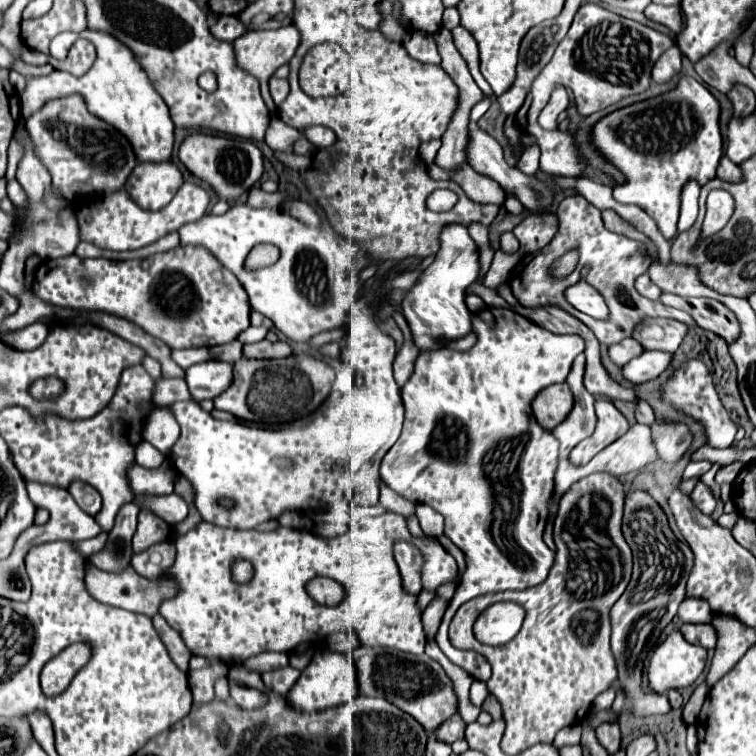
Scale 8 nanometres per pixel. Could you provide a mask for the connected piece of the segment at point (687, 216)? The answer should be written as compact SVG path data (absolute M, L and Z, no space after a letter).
M689 181L689 183L685 183L685 187L681 191L681 213L679 213L679 223L677 223L679 231L689 229L697 219L699 189L701 187L697 185L697 181Z

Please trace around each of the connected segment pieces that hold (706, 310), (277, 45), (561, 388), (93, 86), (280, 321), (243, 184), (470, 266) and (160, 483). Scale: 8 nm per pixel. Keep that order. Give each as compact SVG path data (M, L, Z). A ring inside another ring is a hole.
M663 293L661 303L677 307L693 317L693 321L707 331L717 333L727 343L735 341L739 335L739 323L735 315L715 299L695 299L695 297L677 297L673 293Z
M287 25L281 29L273 29L273 31L247 31L243 37L239 37L237 41L233 41L235 45L235 57L237 57L237 65L249 73L253 73L259 81L261 81L261 95L269 109L270 113L276 111L277 106L274 104L269 92L269 77L285 63L291 61L291 57L295 55L297 47L301 43L301 33L297 31L295 25Z
M557 383L543 389L533 401L533 415L545 427L557 427L573 409L573 393L567 383Z
M85 29L81 33L61 33L51 41L51 55L57 59L67 57L69 47L77 37L89 39L97 47L97 59L93 67L83 75L75 77L67 71L53 71L45 77L29 77L27 87L21 93L21 115L27 119L33 111L37 111L45 101L65 97L77 93L85 97L87 109L99 119L107 121L115 129L119 129L133 145L133 151L139 161L169 161L173 153L173 121L169 117L169 109L163 97L155 91L147 73L133 57L131 49L121 45L113 35Z
M237 203L224 215L214 216L208 214L199 220L199 223L183 225L178 233L180 244L183 247L187 247L187 245L205 247L225 269L229 269L239 279L243 289L247 291L251 307L255 311L259 311L261 315L269 317L273 321L273 325L287 339L291 339L291 341L309 341L313 335L337 329L337 327L341 327L345 323L349 307L355 301L355 297L349 293L347 275L341 273L337 263L335 263L335 247L333 247L333 243L325 237L325 233L319 227L309 227L309 225L297 221L295 217L283 213L281 209L273 209L273 207L253 209L253 207L245 205L245 203ZM257 243L277 245L281 249L281 257L271 267L257 269L257 271L247 271L243 267L245 257Z
M193 133L179 145L179 161L199 179L207 181L223 199L239 199L249 191L263 175L263 155L257 145L241 137L217 137L205 133Z
M449 223L439 233L439 251L435 261L425 267L417 283L409 289L401 303L401 311L411 327L415 345L421 351L439 349L447 341L471 333L471 311L467 311L465 297L469 285L479 275L479 251L467 229L459 223Z
M165 459L163 465L155 471L139 467L133 463L127 469L127 479L129 487L135 497L159 497L159 495L169 495L173 493L173 483L175 483L177 469L171 459Z

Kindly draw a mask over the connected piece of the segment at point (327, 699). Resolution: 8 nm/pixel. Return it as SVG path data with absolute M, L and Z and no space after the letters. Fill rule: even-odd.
M319 653L311 659L311 663L301 671L301 677L287 693L287 703L301 713L317 713L321 709L337 707L349 703L357 695L357 677L351 657L345 653Z

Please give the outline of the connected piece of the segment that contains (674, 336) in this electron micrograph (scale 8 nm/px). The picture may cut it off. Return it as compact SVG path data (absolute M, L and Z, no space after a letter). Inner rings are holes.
M645 319L641 321L633 337L645 347L645 349L659 349L675 353L685 339L689 327L675 319Z

